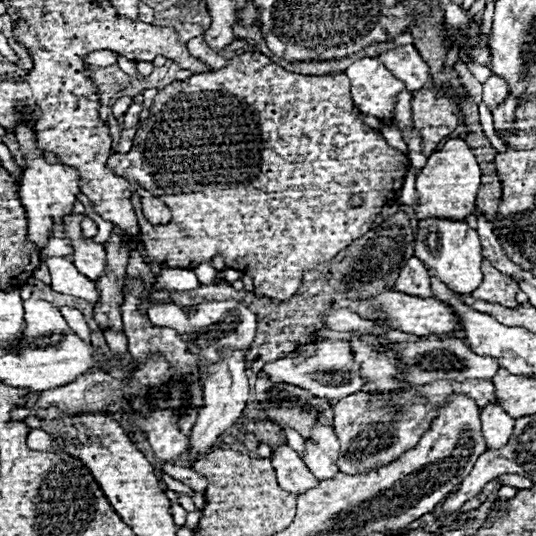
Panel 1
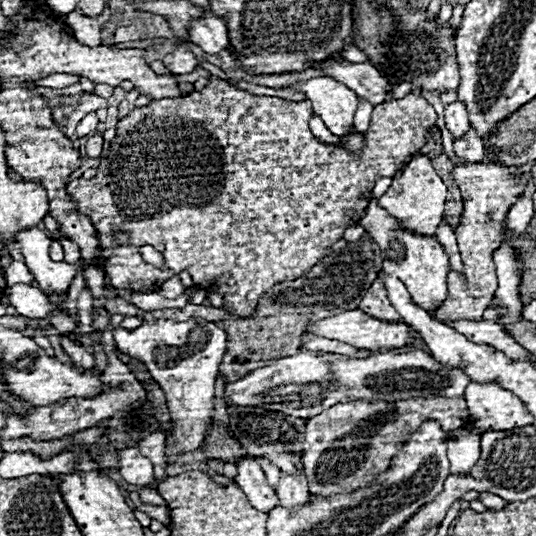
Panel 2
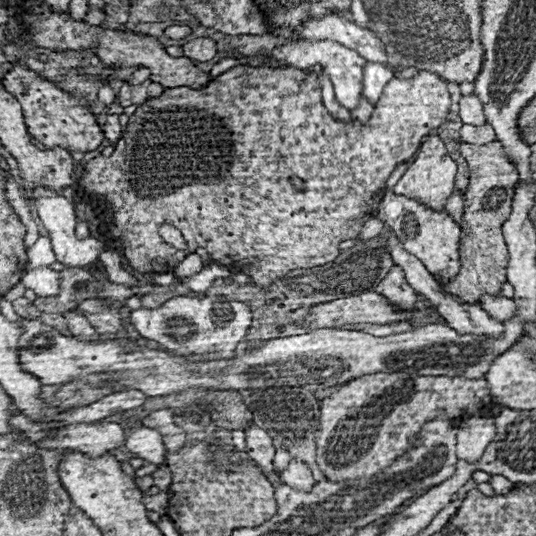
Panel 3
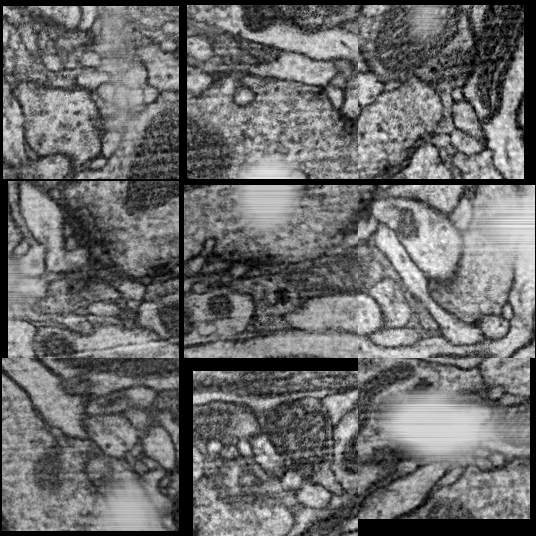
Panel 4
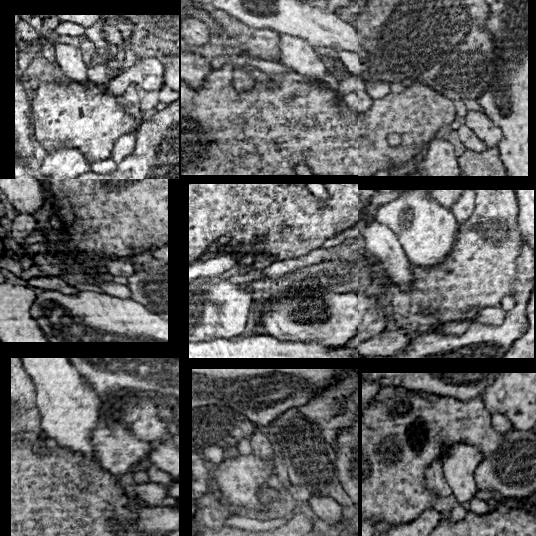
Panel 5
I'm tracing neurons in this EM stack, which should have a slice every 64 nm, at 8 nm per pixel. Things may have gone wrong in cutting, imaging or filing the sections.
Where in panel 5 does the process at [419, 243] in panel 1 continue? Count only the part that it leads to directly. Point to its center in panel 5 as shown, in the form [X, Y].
[428, 230]

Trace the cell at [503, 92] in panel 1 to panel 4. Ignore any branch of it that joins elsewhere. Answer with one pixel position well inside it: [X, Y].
[465, 117]

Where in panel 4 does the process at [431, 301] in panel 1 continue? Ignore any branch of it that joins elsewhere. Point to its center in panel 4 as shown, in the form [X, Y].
[358, 314]

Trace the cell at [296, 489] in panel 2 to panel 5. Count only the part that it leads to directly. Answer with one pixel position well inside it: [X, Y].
[326, 508]

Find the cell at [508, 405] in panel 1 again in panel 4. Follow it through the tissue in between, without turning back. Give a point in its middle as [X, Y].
[520, 363]

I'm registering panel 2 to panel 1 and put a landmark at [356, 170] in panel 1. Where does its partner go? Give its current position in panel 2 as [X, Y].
[321, 190]

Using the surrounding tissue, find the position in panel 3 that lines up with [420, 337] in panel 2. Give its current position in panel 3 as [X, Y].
[440, 313]

